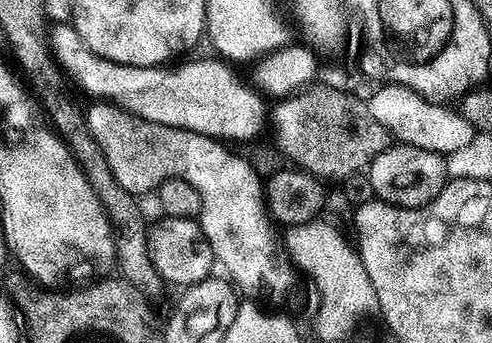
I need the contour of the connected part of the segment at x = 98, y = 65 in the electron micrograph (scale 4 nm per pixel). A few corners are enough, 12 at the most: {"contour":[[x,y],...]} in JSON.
{"contour":[[71,24],[59,67],[92,99],[141,120],[246,144],[264,95],[218,57],[117,64]]}

